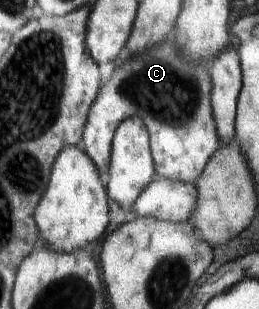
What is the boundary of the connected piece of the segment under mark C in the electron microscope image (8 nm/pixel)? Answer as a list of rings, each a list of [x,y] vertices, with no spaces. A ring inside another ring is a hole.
[[[170,41],[160,43],[158,48],[149,47],[142,54],[131,55],[121,61],[113,70],[110,80],[99,90],[96,100],[89,110],[84,127],[81,147],[92,159],[102,180],[106,180],[111,159],[111,144],[118,125],[132,115],[138,115],[149,132],[149,145],[155,166],[156,178],[180,181],[194,185],[195,180],[202,174],[210,157],[219,149],[220,142],[215,129],[215,122],[210,102],[211,80],[209,72],[202,64],[186,64],[180,54],[176,52]]]

